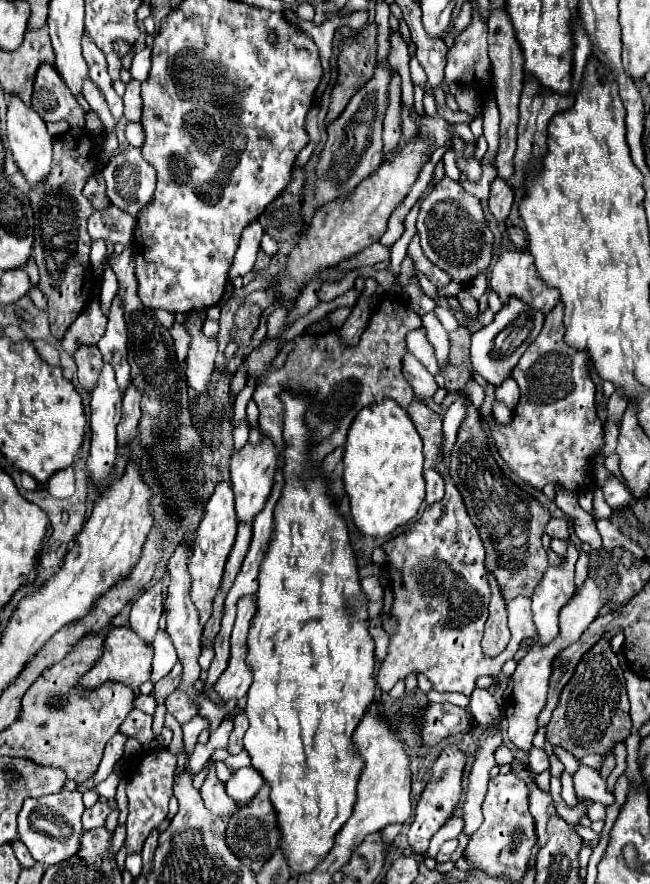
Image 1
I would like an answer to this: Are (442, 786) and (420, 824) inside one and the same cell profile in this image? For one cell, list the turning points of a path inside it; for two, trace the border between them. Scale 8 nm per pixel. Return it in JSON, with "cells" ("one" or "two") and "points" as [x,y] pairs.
{"cells":"one","points":[[426,803]]}

